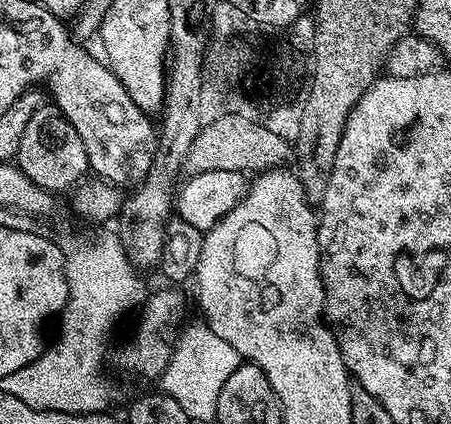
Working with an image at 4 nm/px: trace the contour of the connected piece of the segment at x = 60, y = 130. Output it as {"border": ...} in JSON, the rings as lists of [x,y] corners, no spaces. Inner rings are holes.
{"border":[[[54,106],[39,108],[37,114],[33,114],[29,122],[25,122],[17,166],[34,184],[52,194],[74,189],[89,172],[85,142],[81,142],[77,130],[73,130],[70,122]]]}

